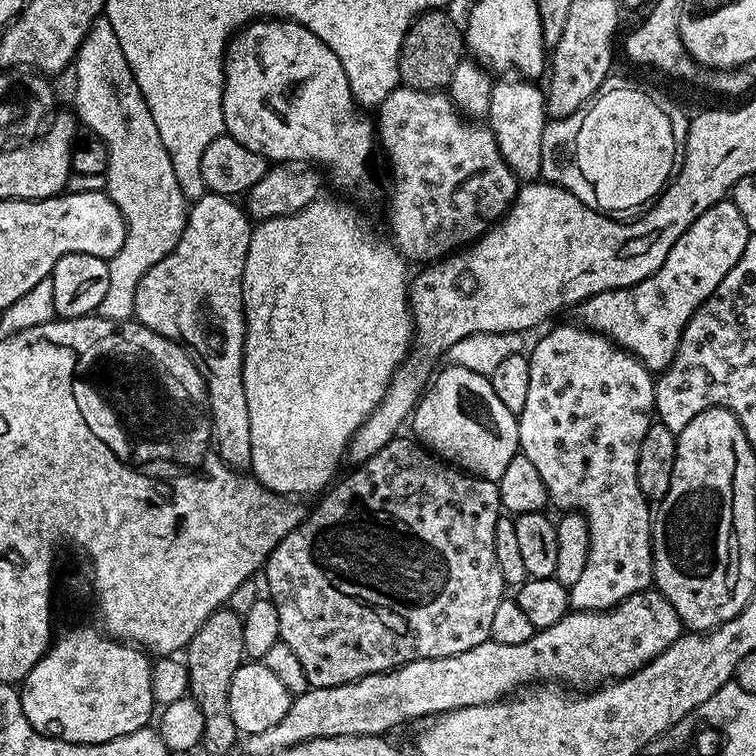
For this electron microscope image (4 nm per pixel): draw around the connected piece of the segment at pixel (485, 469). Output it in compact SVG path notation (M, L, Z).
M449 363L447 367L441 367L435 373L434 379L421 396L416 411L410 417L410 428L416 431L415 439L441 460L461 470L467 470L473 476L499 482L506 466L510 466L510 458L514 458L520 452L520 422L517 413L506 410L498 394L494 394L494 386L489 377L453 363Z

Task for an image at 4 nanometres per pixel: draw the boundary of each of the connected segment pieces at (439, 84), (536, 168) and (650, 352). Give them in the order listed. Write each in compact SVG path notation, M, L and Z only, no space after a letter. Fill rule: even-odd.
M444 10L423 12L412 21L398 58L403 87L438 92L447 89L450 78L454 78L454 70L458 70L461 60L465 59L466 45L461 25L456 25L448 14Z
M500 78L493 83L486 123L498 142L506 166L510 166L517 181L532 182L540 176L543 128L550 120L546 92L539 83L527 78L508 79L512 78Z
M731 199L719 200L688 227L686 234L674 242L674 250L666 254L666 262L650 278L634 286L594 294L575 305L575 319L585 328L600 332L603 336L625 348L631 356L637 356L649 372L659 374L670 366L682 338L682 330L692 315L718 290L718 282L734 270L750 233L742 218L742 210Z

